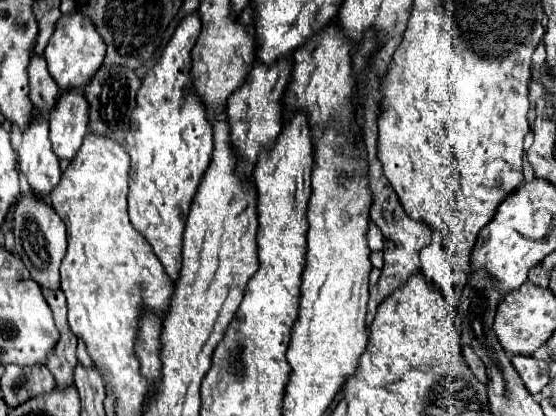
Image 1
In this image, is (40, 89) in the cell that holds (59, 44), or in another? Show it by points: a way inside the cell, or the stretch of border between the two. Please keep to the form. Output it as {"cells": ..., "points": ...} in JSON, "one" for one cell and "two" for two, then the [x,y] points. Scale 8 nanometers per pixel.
{"cells":"two","points":[[42,55],[44,55],[45,57],[47,70],[49,70],[51,76],[54,78],[54,81],[57,82],[57,84],[59,85],[60,91]]}

